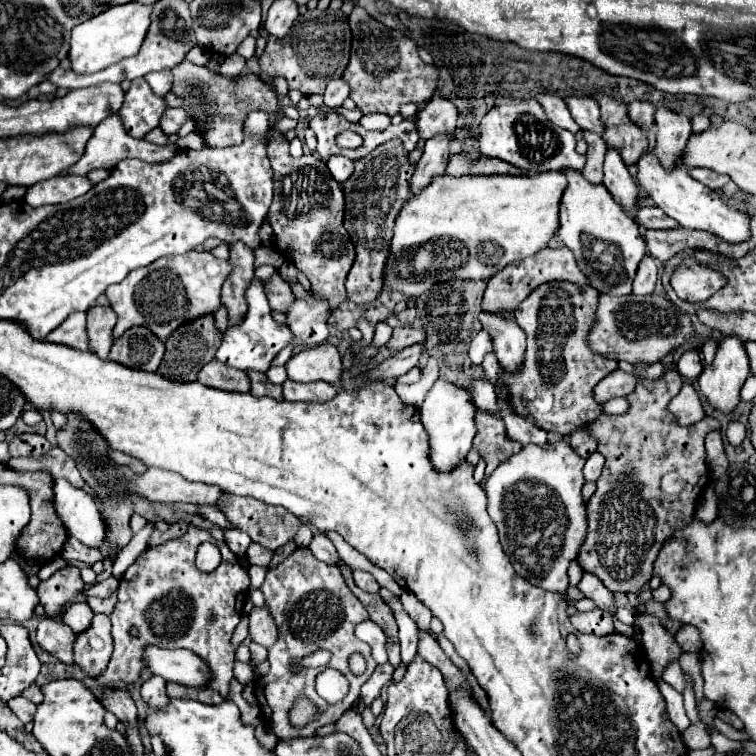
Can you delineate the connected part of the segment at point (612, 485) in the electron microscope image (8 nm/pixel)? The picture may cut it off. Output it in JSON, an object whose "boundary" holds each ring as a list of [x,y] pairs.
{"boundary":[[[670,363],[660,379],[644,379],[626,397],[628,411],[622,415],[602,413],[590,423],[590,435],[598,439],[598,453],[604,455],[606,463],[600,479],[596,481],[596,493],[590,497],[588,511],[588,531],[578,553],[578,563],[584,571],[594,573],[612,593],[638,593],[652,577],[652,563],[676,527],[684,527],[696,511],[696,501],[700,493],[710,483],[710,469],[706,465],[704,437],[712,429],[720,429],[718,419],[704,417],[690,427],[678,425],[674,415],[668,411],[668,401],[678,395],[682,387],[682,375],[676,365]]]}

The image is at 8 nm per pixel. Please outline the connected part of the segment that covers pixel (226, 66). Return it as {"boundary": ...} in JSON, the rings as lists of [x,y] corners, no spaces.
{"boundary":[[[234,53],[234,55],[230,55],[230,57],[226,57],[226,59],[222,61],[220,73],[222,73],[222,75],[226,75],[228,79],[236,79],[236,77],[242,73],[244,65],[246,65],[246,59],[244,59],[244,57],[240,57],[238,53]]]}

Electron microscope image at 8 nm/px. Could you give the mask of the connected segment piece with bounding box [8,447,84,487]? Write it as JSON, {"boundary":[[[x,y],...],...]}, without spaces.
{"boundary":[[[60,447],[50,449],[42,459],[10,459],[8,461],[10,467],[14,467],[16,471],[34,471],[34,469],[44,469],[48,471],[54,479],[56,477],[64,477],[68,479],[74,487],[84,487],[84,479],[80,477],[80,471],[74,463],[74,459],[70,459],[70,455],[66,455]]]}

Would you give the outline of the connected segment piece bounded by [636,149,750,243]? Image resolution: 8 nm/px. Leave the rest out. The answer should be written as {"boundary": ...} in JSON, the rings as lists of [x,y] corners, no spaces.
{"boundary":[[[648,149],[646,153],[642,153],[642,159],[638,159],[636,165],[638,173],[638,185],[650,195],[650,199],[672,219],[676,219],[682,227],[688,229],[704,229],[710,231],[718,237],[722,237],[728,243],[742,243],[748,241],[750,231],[748,231],[748,215],[736,207],[728,207],[722,203],[720,195],[708,187],[704,187],[702,183],[694,181],[694,177],[688,173],[688,169],[678,163],[678,167],[666,171],[666,167],[662,167],[662,163],[658,163],[658,157],[654,155],[652,149]]]}

